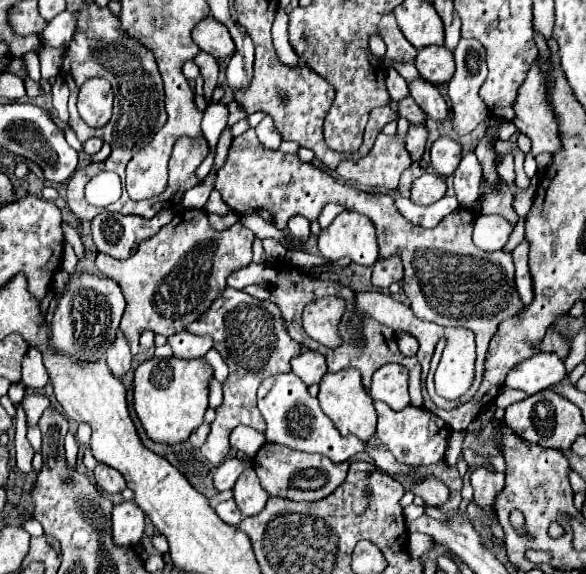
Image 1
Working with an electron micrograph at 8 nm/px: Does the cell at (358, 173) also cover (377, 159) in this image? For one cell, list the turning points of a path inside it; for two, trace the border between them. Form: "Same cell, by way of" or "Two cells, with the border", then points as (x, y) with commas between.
Same cell, by way of (371, 174)

